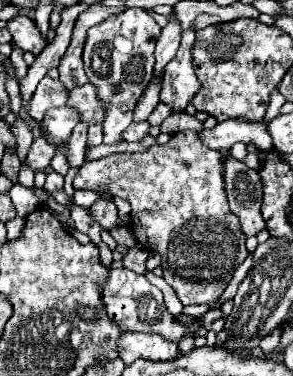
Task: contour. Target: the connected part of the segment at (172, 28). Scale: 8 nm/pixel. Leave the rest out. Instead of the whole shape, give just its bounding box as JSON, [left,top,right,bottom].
[154,16,182,76]

